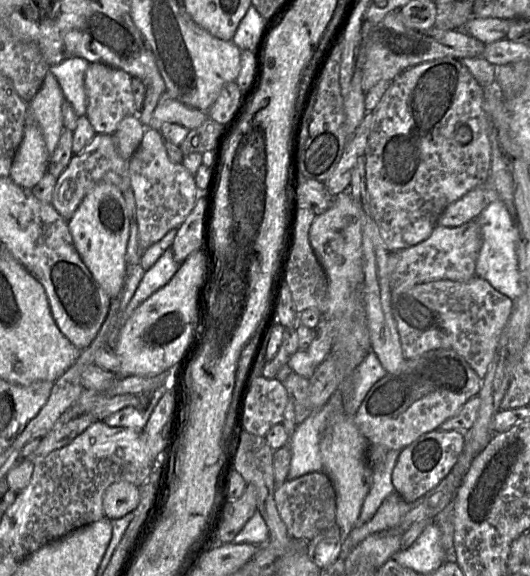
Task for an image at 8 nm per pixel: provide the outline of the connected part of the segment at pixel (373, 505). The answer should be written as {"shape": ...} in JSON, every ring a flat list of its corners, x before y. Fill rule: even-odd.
{"shape":[[391,450,387,454,385,463,372,472,370,490,363,502,357,525,363,525,370,521,377,513,383,501,396,491,392,481,392,474,401,451]]}

